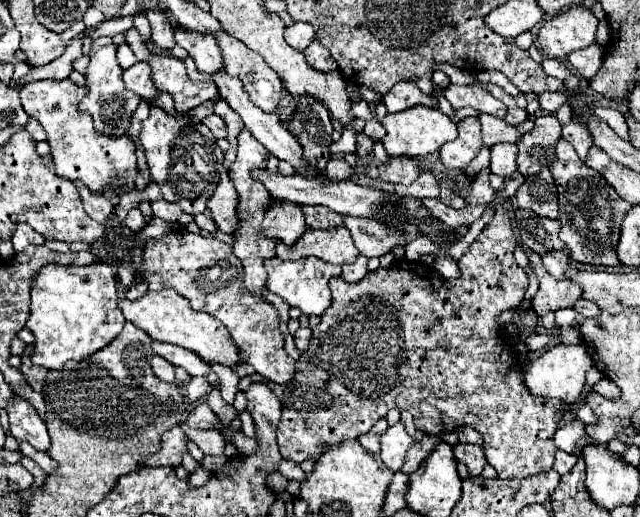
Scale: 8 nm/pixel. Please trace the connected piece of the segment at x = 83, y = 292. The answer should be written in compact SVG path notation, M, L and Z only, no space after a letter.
M94 262L90 266L58 266L50 264L40 270L38 278L32 284L32 302L30 302L30 318L26 326L34 334L34 356L32 362L36 366L48 368L48 370L62 370L68 360L84 360L90 354L98 352L102 346L112 342L116 334L124 328L122 312L118 310L118 288L116 288L116 268L110 264Z

